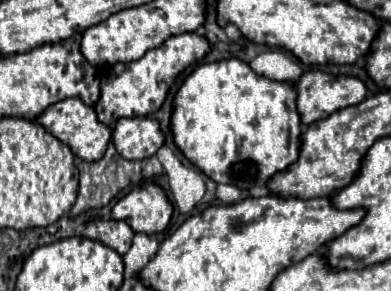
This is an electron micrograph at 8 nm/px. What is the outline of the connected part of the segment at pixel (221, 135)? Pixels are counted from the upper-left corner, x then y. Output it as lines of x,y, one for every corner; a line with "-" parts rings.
238,58
198,66
180,86
174,98
172,134
184,156
218,184
234,184
242,190
266,188
268,180
294,164
300,156
300,114
296,112
296,88
292,82
278,82
256,74

